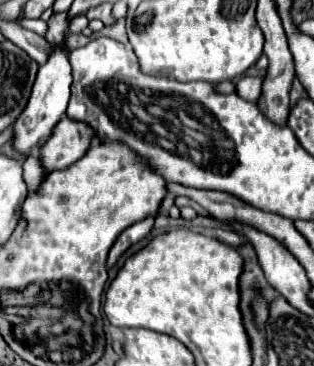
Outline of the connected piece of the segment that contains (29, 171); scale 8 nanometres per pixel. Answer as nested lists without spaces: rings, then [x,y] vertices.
[[[33,154],[33,156],[29,156],[29,158],[23,162],[23,178],[25,178],[29,190],[35,192],[35,190],[41,186],[39,182],[45,180],[45,176],[47,176],[47,172],[41,168],[39,156]]]

